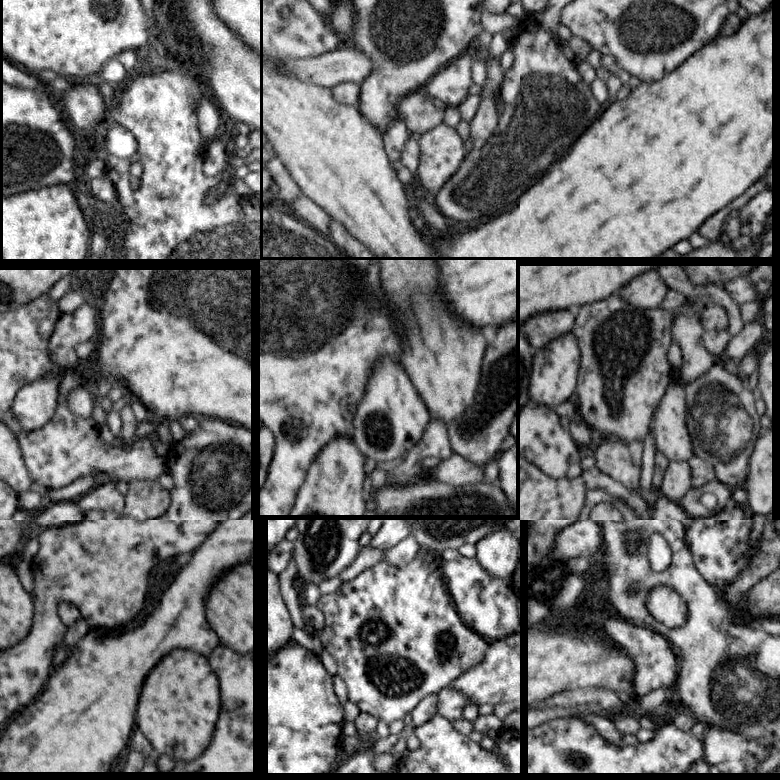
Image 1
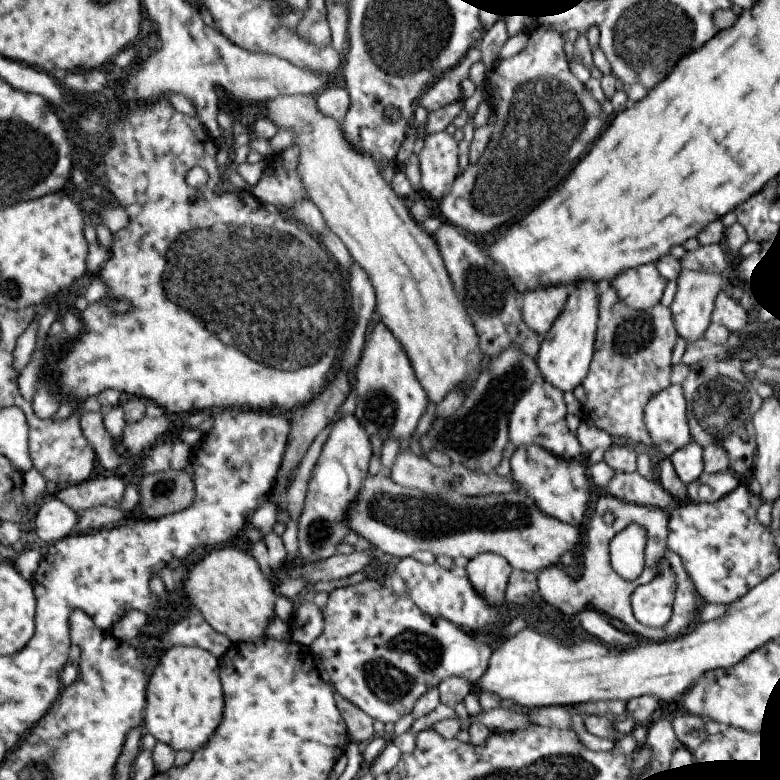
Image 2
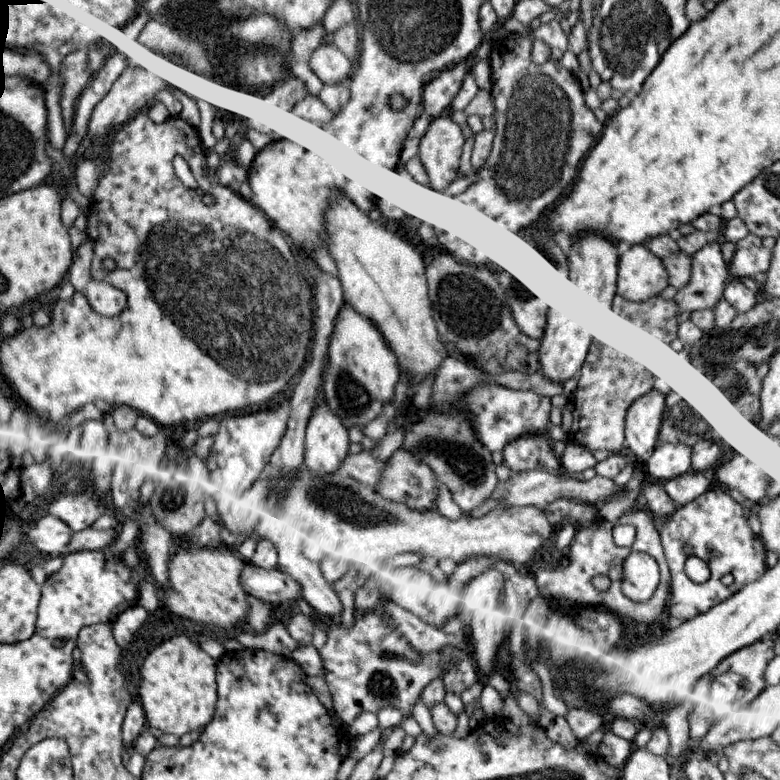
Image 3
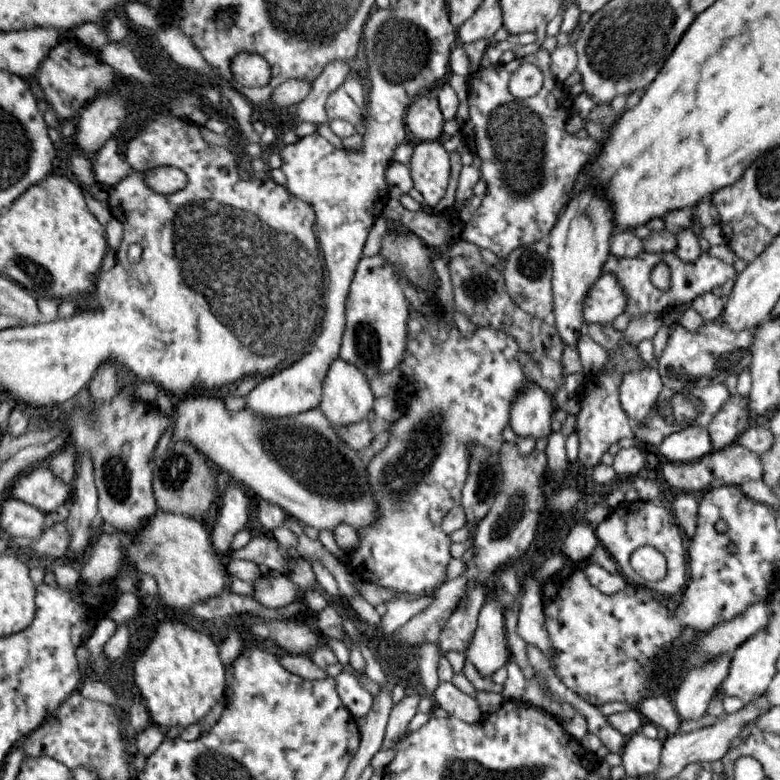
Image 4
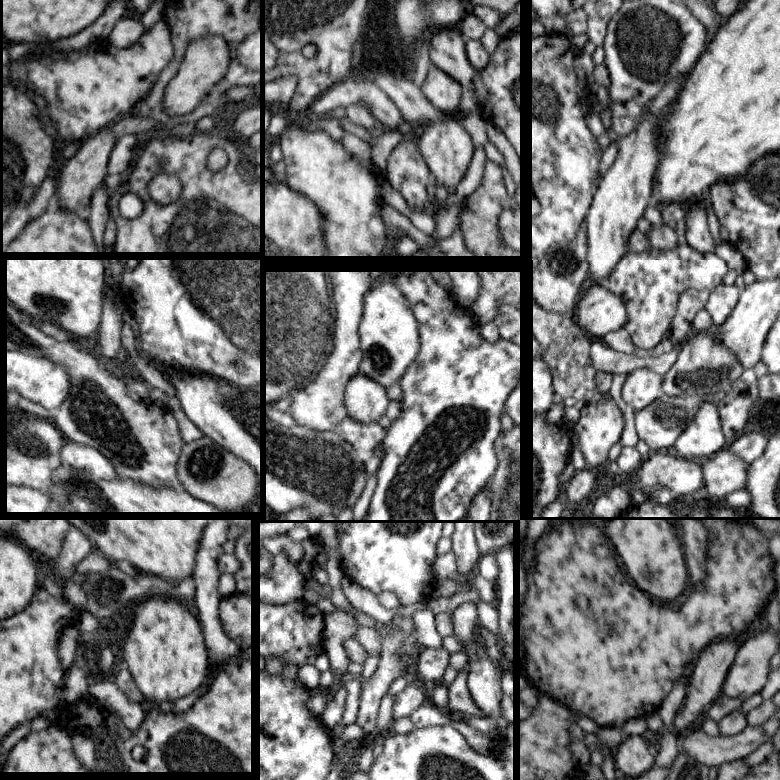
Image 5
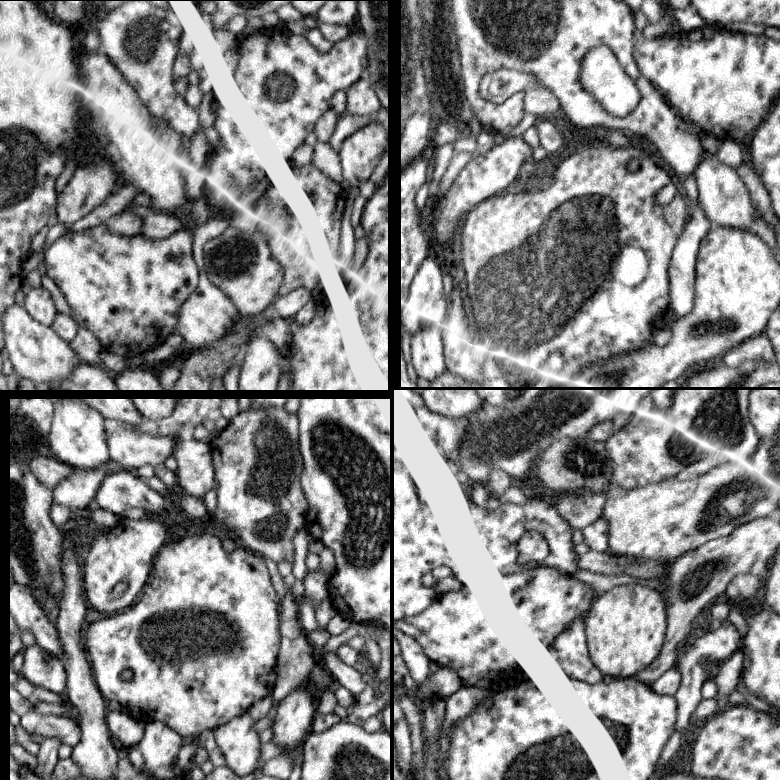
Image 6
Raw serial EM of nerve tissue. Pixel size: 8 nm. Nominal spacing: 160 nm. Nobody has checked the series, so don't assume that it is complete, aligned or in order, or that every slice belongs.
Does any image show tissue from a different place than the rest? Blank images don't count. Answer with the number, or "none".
none

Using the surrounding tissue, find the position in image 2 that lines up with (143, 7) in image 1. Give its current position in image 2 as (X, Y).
(141, 9)

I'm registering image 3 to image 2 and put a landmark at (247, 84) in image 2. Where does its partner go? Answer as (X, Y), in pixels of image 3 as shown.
(246, 67)

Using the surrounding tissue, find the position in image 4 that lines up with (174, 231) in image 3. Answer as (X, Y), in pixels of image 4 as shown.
(202, 218)

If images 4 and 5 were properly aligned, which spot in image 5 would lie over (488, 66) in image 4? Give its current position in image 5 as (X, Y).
(512, 32)

